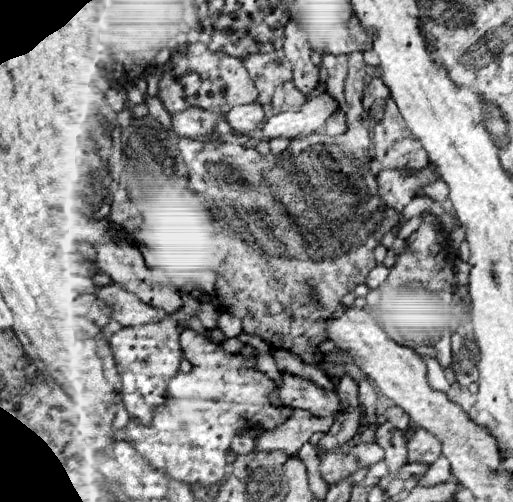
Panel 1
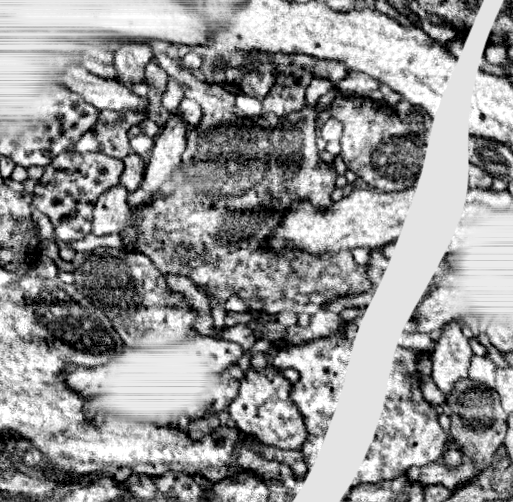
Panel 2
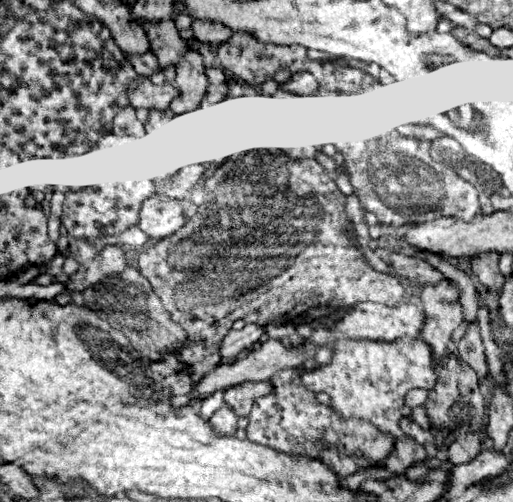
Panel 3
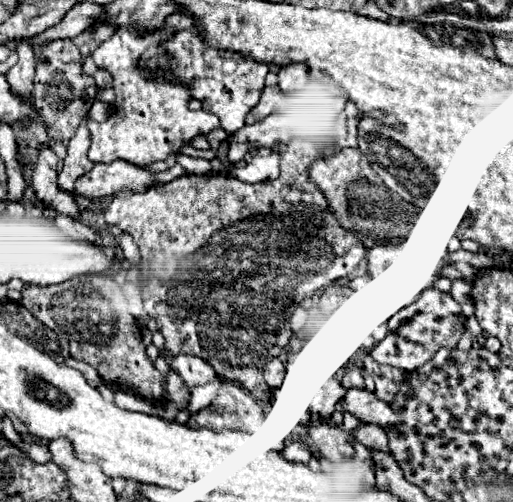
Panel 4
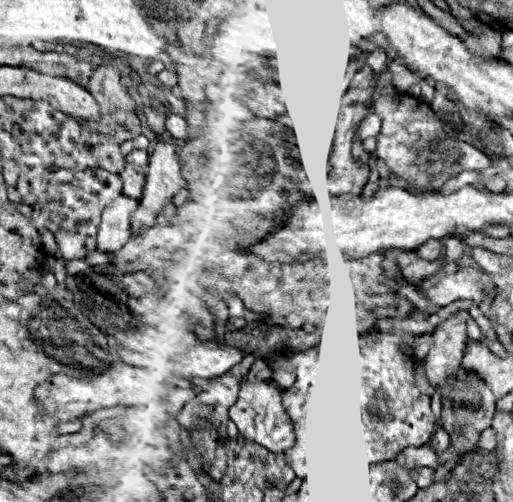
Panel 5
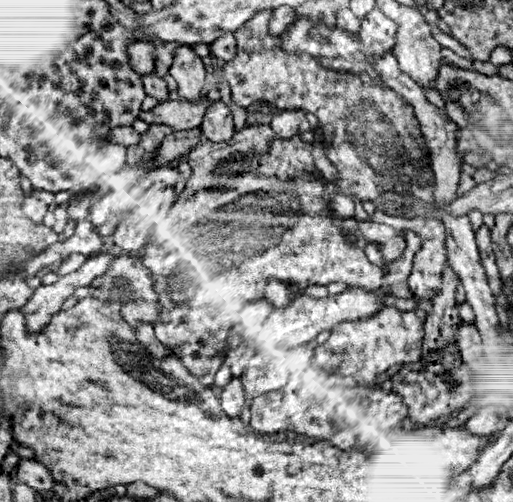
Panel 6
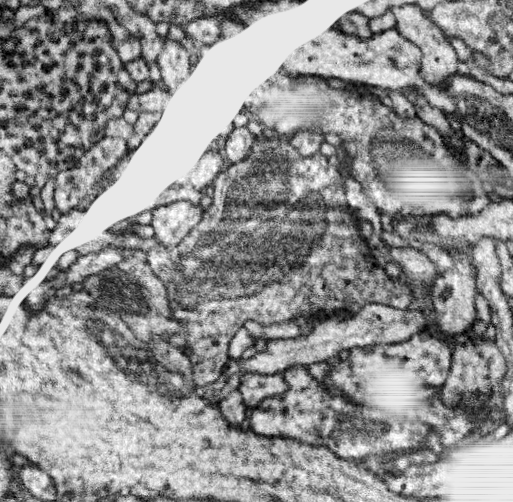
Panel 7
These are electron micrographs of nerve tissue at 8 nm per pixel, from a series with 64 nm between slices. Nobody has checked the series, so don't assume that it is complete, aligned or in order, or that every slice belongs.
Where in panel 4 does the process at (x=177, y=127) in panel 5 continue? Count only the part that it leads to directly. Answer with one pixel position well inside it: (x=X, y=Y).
(x=273, y=374)

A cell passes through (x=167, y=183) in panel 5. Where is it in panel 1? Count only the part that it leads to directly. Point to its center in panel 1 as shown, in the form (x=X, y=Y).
(x=312, y=115)

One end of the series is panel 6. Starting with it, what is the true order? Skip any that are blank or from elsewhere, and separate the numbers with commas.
6, 7, 3, 4, 1, 2, 5

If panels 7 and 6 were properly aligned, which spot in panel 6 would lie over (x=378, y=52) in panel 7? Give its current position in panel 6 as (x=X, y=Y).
(x=359, y=32)

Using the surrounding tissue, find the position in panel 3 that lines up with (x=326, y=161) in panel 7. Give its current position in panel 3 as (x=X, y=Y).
(x=318, y=173)

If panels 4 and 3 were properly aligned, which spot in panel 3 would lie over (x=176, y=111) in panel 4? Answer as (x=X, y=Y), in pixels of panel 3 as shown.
(x=338, y=393)

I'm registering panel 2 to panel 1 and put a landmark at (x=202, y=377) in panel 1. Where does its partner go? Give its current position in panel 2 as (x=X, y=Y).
(x=315, y=369)

